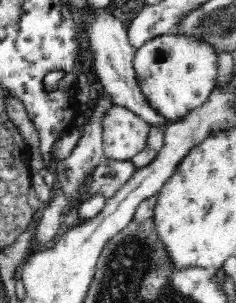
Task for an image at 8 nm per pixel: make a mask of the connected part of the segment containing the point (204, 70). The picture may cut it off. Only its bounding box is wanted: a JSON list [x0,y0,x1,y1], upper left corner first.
[134,31,218,122]

